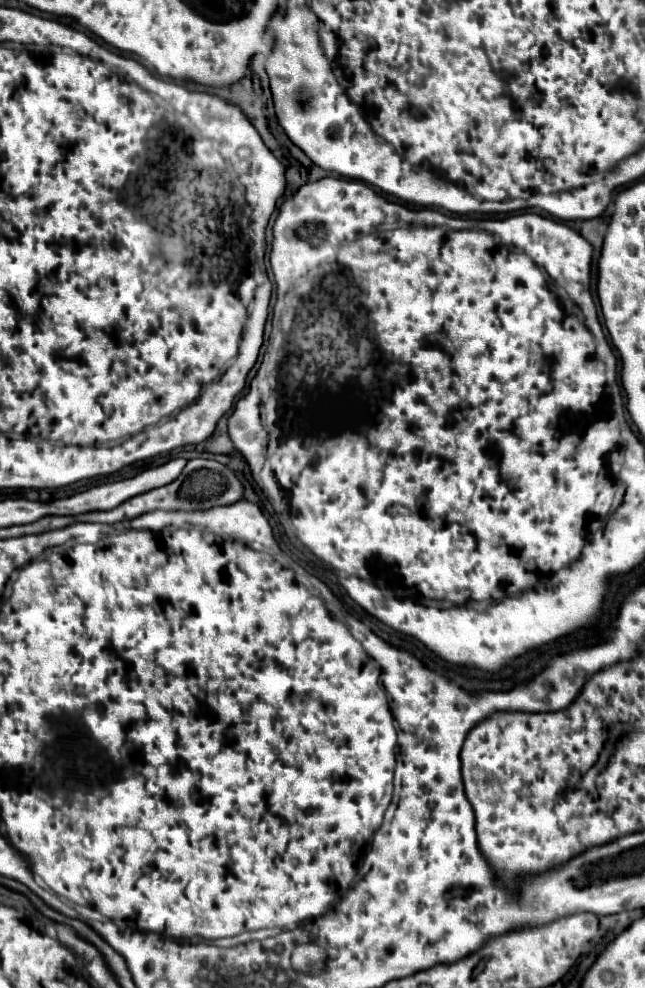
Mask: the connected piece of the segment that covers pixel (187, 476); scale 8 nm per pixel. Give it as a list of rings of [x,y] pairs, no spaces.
[[[190,459],[188,465],[184,467],[184,471],[180,473],[178,479],[174,479],[172,483],[152,489],[148,493],[142,493],[130,501],[124,501],[122,505],[118,505],[116,509],[110,511],[94,511],[94,513],[82,513],[82,515],[74,515],[74,517],[44,517],[38,519],[36,523],[30,525],[16,525],[16,527],[6,527],[8,537],[20,537],[20,535],[28,535],[28,533],[42,533],[48,529],[60,529],[66,527],[70,523],[76,521],[90,521],[90,523],[116,523],[116,521],[124,521],[124,519],[134,519],[142,513],[148,511],[156,511],[156,509],[210,509],[210,507],[218,507],[218,505],[230,505],[240,501],[244,495],[244,489],[238,481],[238,477],[222,463],[214,461],[214,459]]]

